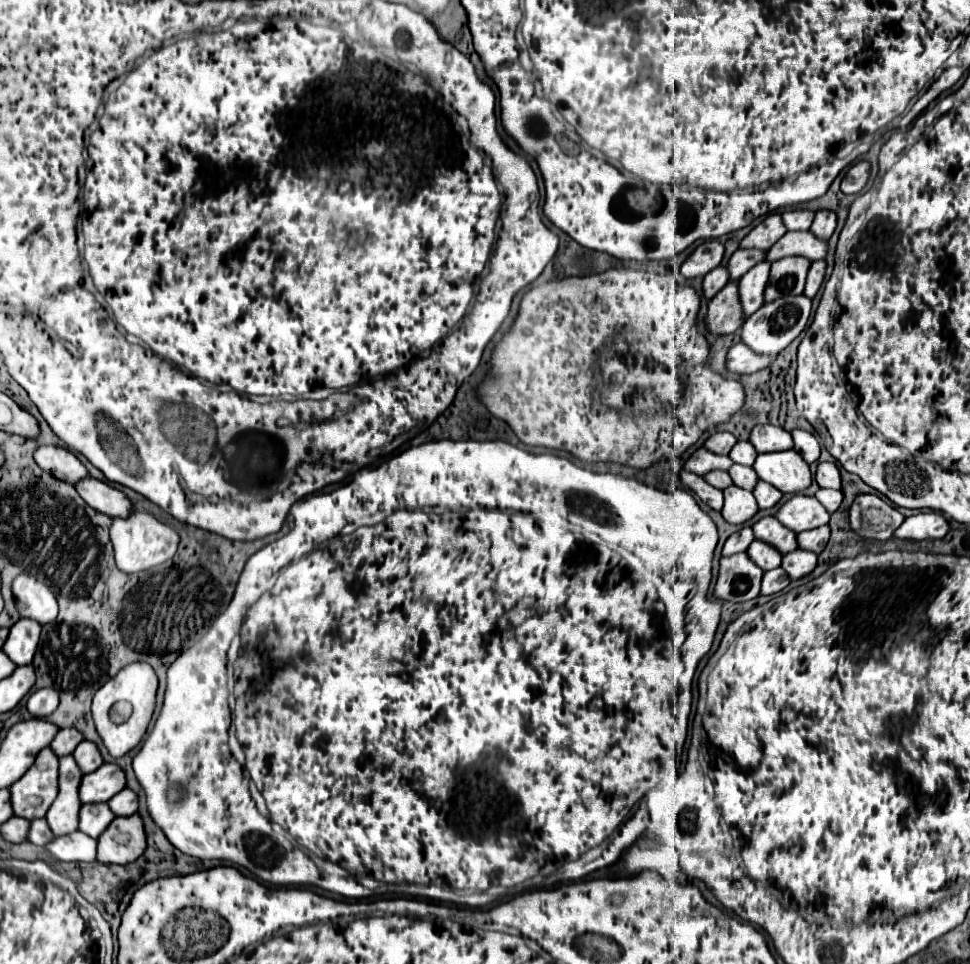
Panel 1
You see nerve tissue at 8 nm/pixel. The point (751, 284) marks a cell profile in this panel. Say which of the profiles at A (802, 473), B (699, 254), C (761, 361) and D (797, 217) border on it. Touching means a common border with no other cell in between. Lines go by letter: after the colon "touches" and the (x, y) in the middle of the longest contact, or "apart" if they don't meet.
A: apart
B: apart
C: apart
D: apart

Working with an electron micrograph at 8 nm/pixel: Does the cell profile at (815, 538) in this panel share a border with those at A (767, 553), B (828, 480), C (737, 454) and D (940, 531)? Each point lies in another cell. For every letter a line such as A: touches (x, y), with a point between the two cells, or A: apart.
A: apart
B: apart
C: apart
D: apart

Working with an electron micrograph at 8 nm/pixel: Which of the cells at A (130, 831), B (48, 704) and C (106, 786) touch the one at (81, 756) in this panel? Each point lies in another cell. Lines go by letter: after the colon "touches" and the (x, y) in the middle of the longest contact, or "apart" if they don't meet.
A: apart
B: apart
C: touches (95, 770)

